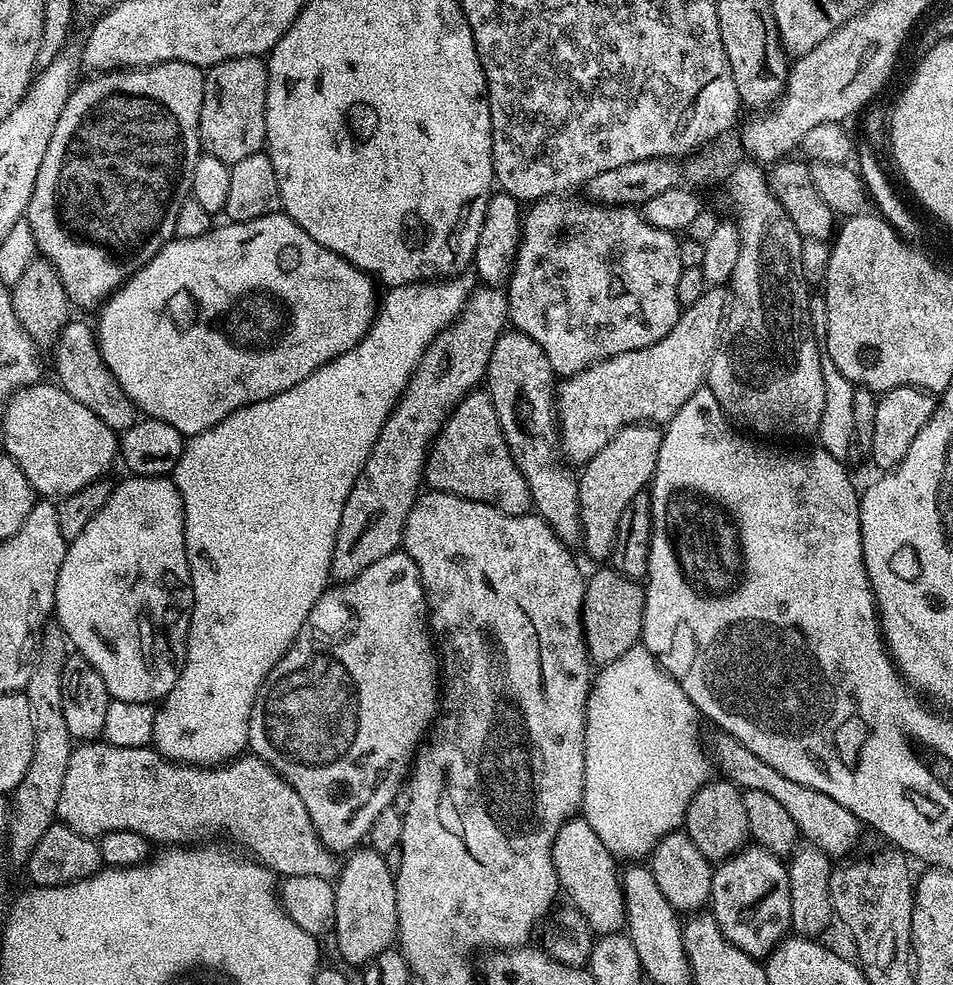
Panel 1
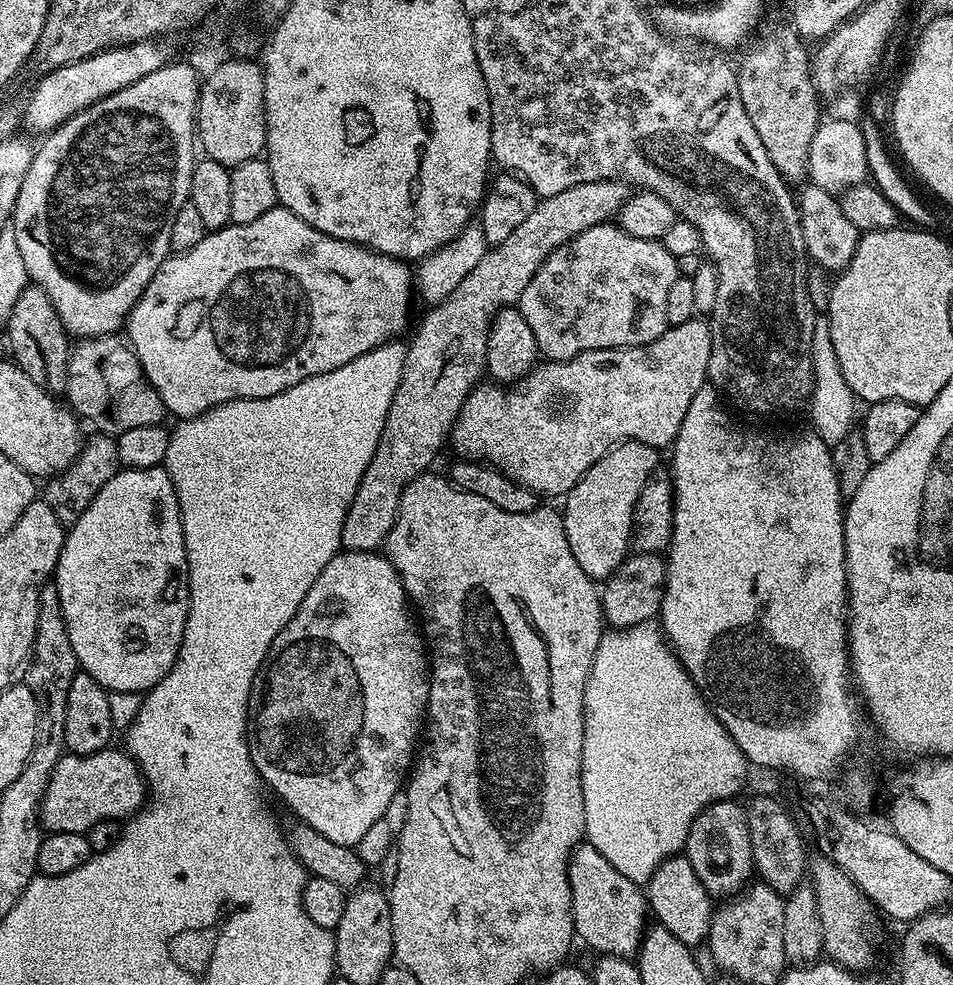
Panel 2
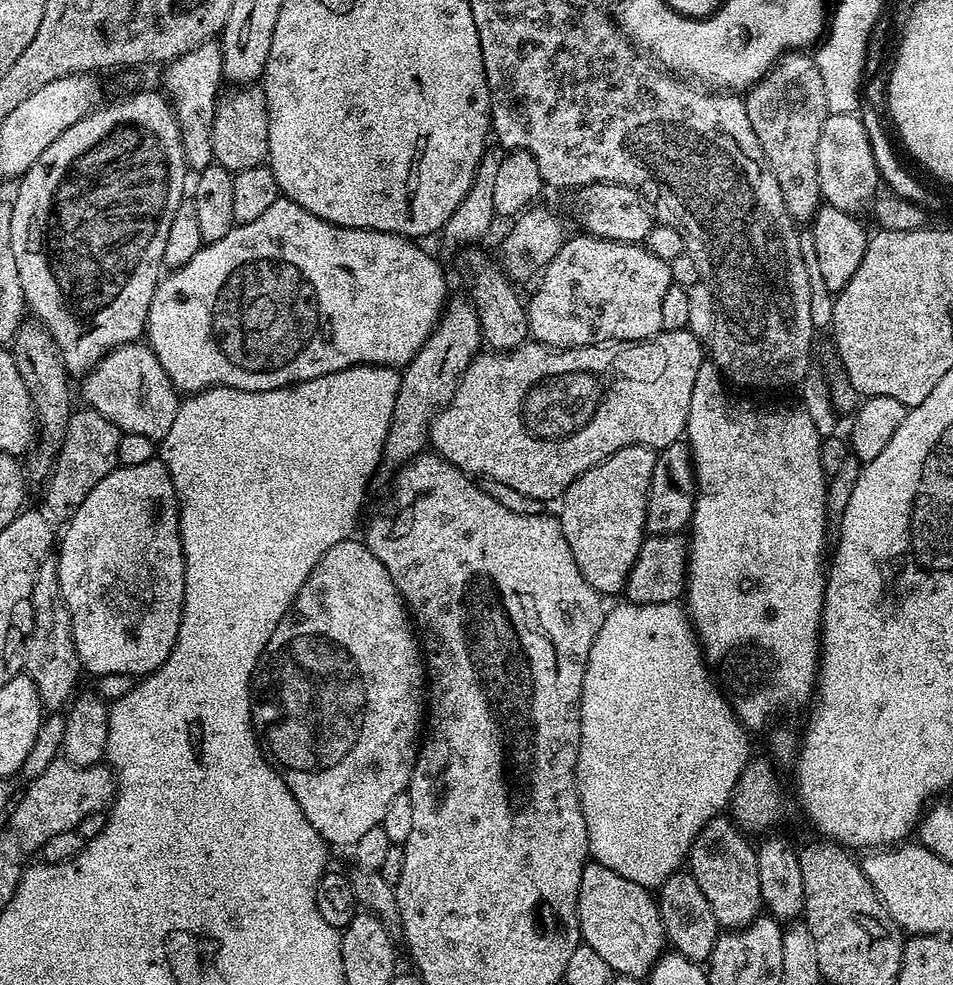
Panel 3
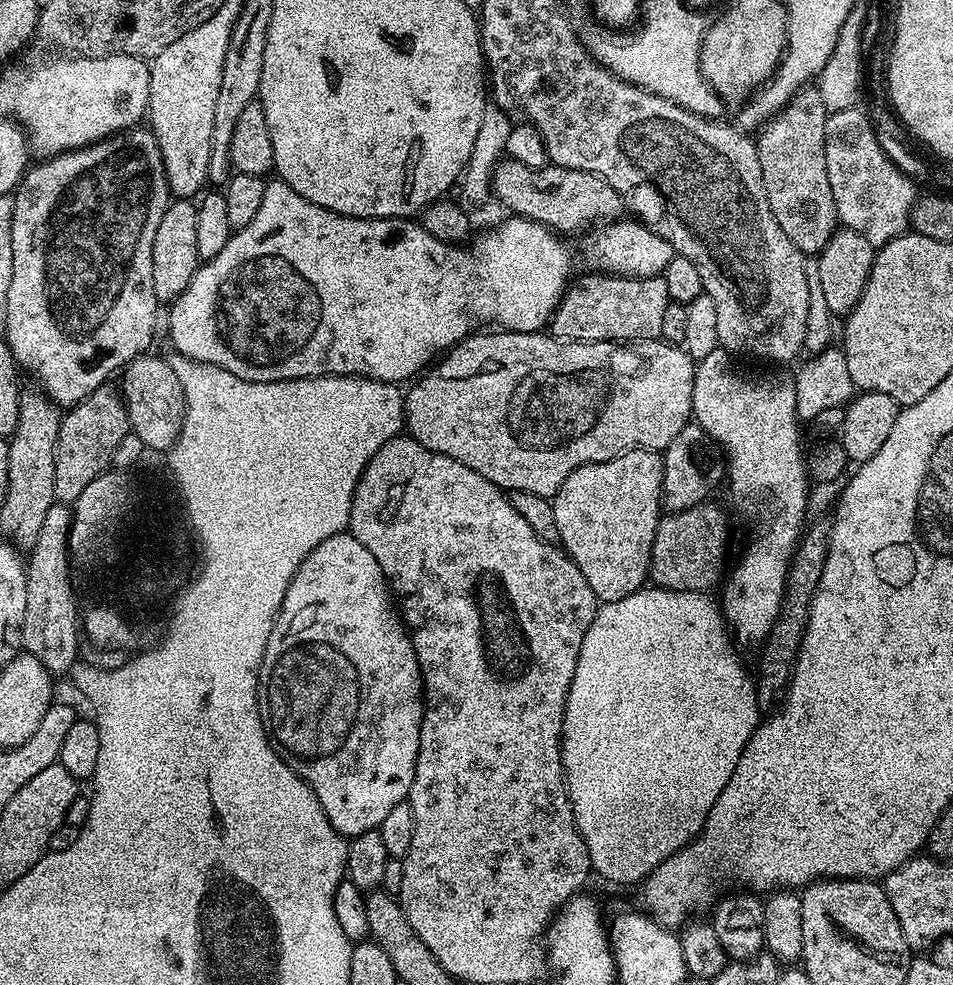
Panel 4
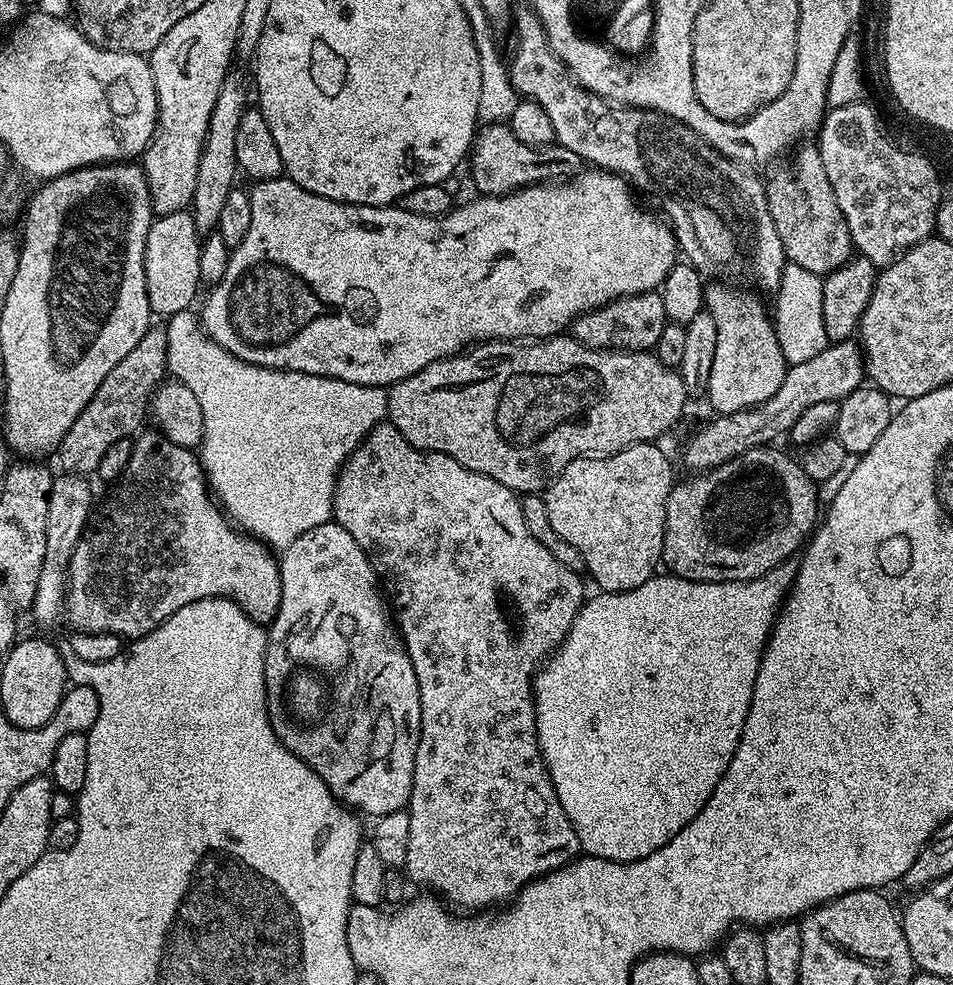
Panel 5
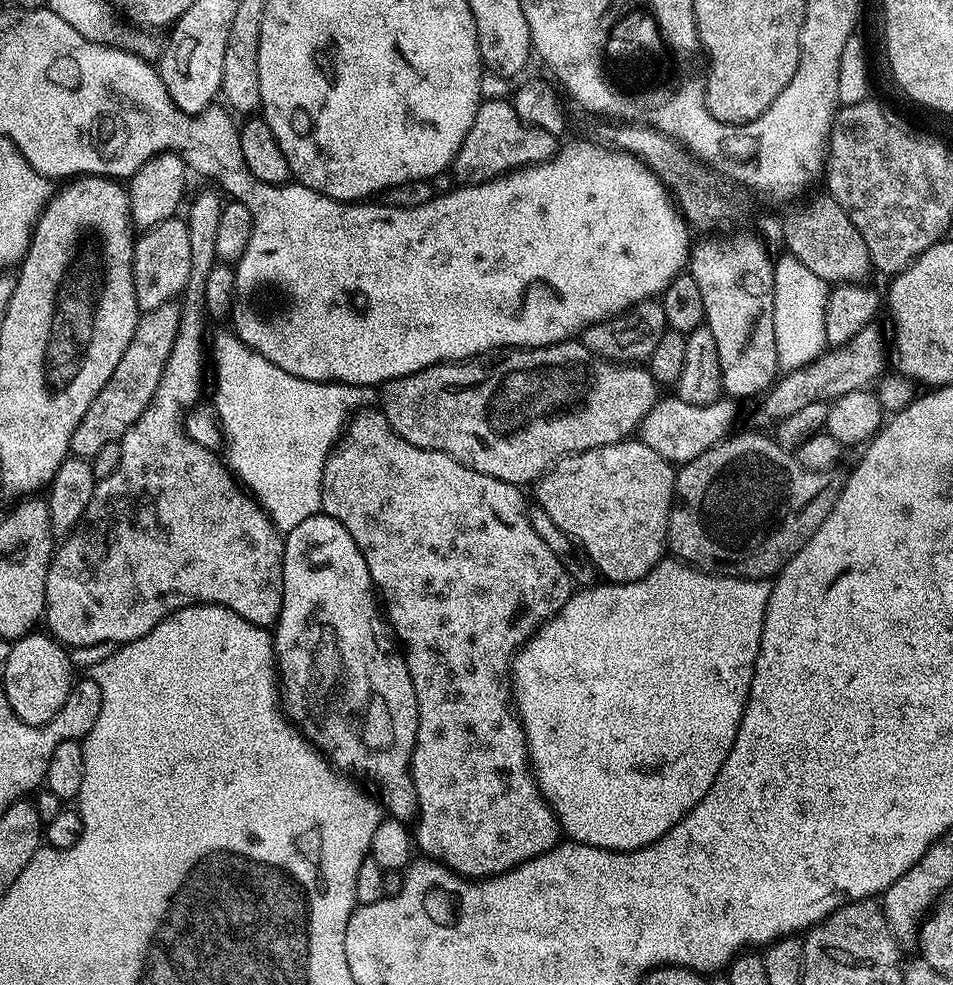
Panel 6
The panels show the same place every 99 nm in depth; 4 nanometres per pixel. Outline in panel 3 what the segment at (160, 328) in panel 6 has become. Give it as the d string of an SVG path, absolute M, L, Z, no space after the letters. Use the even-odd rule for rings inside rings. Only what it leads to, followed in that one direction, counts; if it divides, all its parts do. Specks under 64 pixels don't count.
M93 410L85 411L73 411L66 426L64 440L58 445L50 475L46 480L49 508L47 511L57 521L60 519L60 522L71 520L78 506L86 502L86 494L90 494L90 490L94 490L94 486L98 486L98 482L102 482L106 474L110 474L118 467L116 455L122 432L114 422L108 421L102 414Z

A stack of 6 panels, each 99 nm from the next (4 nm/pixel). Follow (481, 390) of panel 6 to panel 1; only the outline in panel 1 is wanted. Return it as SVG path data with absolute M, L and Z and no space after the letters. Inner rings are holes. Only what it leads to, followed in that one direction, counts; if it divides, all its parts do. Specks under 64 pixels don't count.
M720 286L709 287L702 294L702 298L698 298L698 302L687 305L681 311L678 322L674 322L666 338L642 350L630 350L626 354L600 360L578 374L561 379L558 384L558 436L562 441L563 459L573 460L568 462L583 466L590 458L594 458L594 454L598 454L598 450L602 450L602 446L606 446L606 442L610 442L610 438L614 438L614 434L618 434L629 424L667 425L668 421L674 418L674 414L678 414L678 410L686 406L690 394L705 387L708 367L712 355L716 352L716 345L720 343L725 319L725 289Z

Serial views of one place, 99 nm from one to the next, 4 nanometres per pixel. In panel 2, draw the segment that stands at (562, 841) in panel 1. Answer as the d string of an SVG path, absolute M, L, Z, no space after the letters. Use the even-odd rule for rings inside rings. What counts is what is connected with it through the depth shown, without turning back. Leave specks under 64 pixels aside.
M587 842L573 849L568 877L575 935L579 939L581 936L596 954L635 957L650 924L650 905L645 889L630 882L626 874L618 874L618 870L614 870L614 866L610 866L610 862L606 862L606 858L602 858L602 854Z

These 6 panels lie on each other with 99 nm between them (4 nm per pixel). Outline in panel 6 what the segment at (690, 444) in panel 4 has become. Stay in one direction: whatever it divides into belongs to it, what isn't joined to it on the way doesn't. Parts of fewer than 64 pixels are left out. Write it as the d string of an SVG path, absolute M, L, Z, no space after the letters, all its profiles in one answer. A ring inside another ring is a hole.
M876 322L868 324L861 332L854 334L854 338L846 346L825 351L806 367L781 375L766 393L765 414L772 422L779 422L790 418L790 414L798 414L798 410L810 406L810 402L831 402L840 396L863 392L875 385L885 375L884 367L888 360L890 364L890 348L880 341L878 325Z

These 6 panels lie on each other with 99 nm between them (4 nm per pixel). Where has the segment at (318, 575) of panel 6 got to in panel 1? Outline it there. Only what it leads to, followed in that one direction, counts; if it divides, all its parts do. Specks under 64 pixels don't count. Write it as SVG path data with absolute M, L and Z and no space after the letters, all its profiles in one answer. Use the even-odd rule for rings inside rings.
M403 550L386 554L386 558L378 558L378 562L366 566L366 570L362 570L352 580L325 588L318 602L314 602L314 610L310 610L302 630L298 630L294 642L288 647L284 657L273 666L268 677L260 683L250 714L248 748L251 755L266 762L283 780L290 782L294 790L298 790L298 798L302 798L302 802L306 805L310 822L314 822L314 830L320 835L320 840L337 854L351 853L367 837L370 826L374 826L374 818L378 818L382 810L395 805L396 795L405 787L406 777L413 767L418 745L425 739L428 729L432 727L438 715L442 691L442 668L438 663L438 652L434 647L434 637L426 615L427 610L428 600L424 596L424 587L414 560Z

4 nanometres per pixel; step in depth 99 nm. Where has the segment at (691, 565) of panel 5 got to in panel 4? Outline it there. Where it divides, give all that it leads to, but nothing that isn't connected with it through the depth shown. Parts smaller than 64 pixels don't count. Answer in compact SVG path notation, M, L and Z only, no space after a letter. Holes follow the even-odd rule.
M712 503L695 504L681 512L668 512L661 519L658 530L654 534L654 546L648 567L648 575L655 587L679 592L708 592L716 583L716 587L721 583L726 572L724 543L728 540L728 524L724 521L723 510Z

